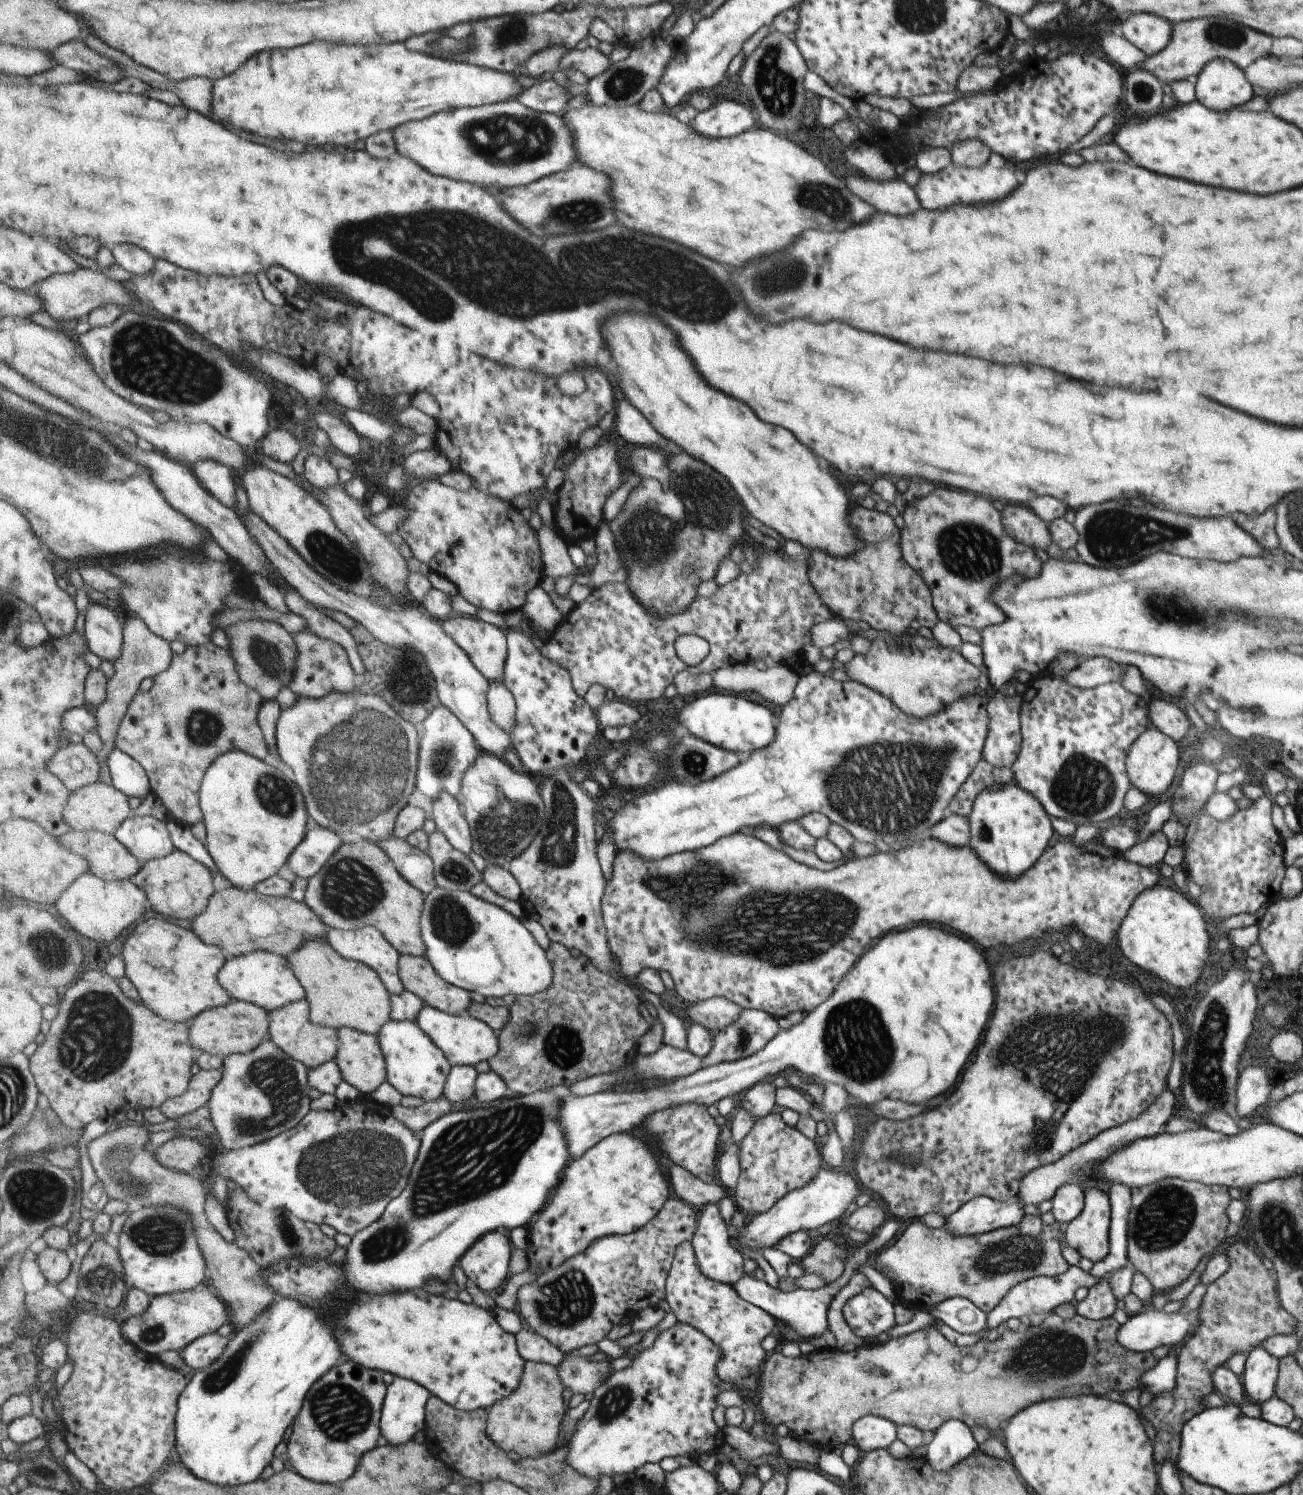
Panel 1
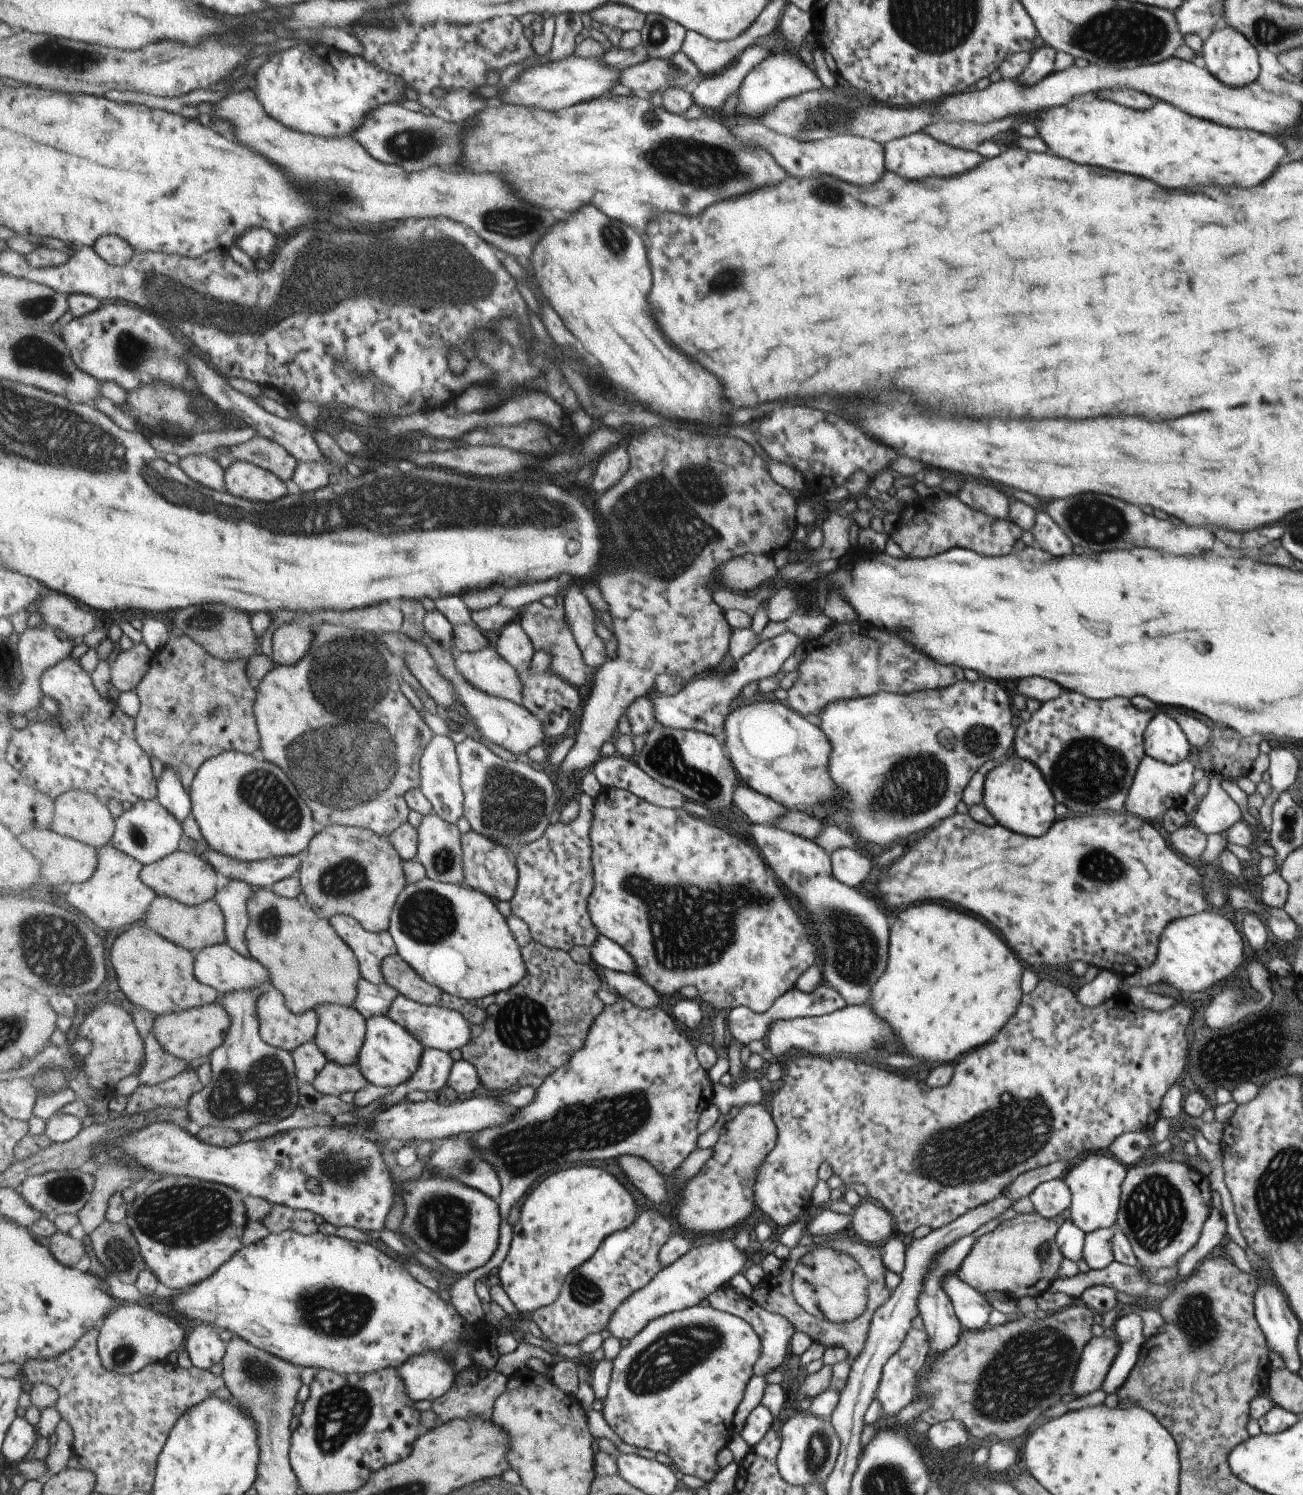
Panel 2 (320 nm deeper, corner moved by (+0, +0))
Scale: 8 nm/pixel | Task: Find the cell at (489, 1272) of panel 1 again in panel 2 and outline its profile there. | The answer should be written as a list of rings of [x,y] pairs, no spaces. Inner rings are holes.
[[[423,1174],[419,1180],[407,1180],[402,1187],[400,1192],[406,1212],[402,1221],[403,1232],[421,1251],[432,1255],[439,1264],[459,1276],[467,1275],[471,1271],[479,1271],[495,1256],[500,1246],[503,1218],[499,1204],[491,1196],[455,1178],[445,1178],[445,1176],[435,1178],[427,1174]]]

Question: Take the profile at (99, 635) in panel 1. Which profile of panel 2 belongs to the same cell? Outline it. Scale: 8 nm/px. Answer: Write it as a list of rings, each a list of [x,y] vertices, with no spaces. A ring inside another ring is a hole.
[[[57,592],[41,600],[38,613],[48,627],[61,630],[68,638],[76,642],[93,632],[97,626],[93,612],[79,606],[73,598],[57,594]]]

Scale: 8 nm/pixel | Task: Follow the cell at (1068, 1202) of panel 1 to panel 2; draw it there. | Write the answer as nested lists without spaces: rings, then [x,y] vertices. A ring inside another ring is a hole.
[[[1062,1178],[1039,1184],[1028,1197],[1034,1212],[1047,1219],[1055,1218],[1070,1206],[1070,1193]]]

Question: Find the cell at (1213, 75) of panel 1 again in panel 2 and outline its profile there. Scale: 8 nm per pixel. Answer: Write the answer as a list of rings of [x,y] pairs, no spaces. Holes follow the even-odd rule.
[[[1223,26],[1216,30],[1208,30],[1203,34],[1202,50],[1200,59],[1202,64],[1219,83],[1231,88],[1241,88],[1255,82],[1258,77],[1259,64],[1257,61],[1257,52],[1255,48],[1247,42],[1247,38],[1243,38],[1237,30],[1233,30],[1231,26]]]

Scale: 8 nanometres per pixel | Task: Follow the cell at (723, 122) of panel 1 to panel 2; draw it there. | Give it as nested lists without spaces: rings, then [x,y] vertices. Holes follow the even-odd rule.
[[[779,49],[772,52],[759,64],[753,66],[745,78],[741,80],[737,94],[737,116],[741,119],[753,119],[769,108],[773,108],[777,102],[785,98],[799,96],[801,92],[809,92],[822,88],[821,82],[815,73],[811,72],[795,51]]]

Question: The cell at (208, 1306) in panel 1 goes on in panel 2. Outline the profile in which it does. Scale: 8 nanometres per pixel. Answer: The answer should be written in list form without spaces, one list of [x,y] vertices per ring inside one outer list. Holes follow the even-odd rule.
[[[123,1303],[101,1322],[99,1334],[99,1354],[103,1366],[117,1374],[135,1374],[153,1362],[168,1361],[179,1344],[185,1340],[185,1330],[179,1328],[179,1322],[167,1314],[155,1312],[151,1306]]]

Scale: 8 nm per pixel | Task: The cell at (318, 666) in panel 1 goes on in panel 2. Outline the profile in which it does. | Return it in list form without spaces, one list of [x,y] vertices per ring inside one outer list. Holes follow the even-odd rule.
[[[296,623],[283,624],[272,636],[273,659],[276,665],[299,664],[315,644],[313,627]]]

